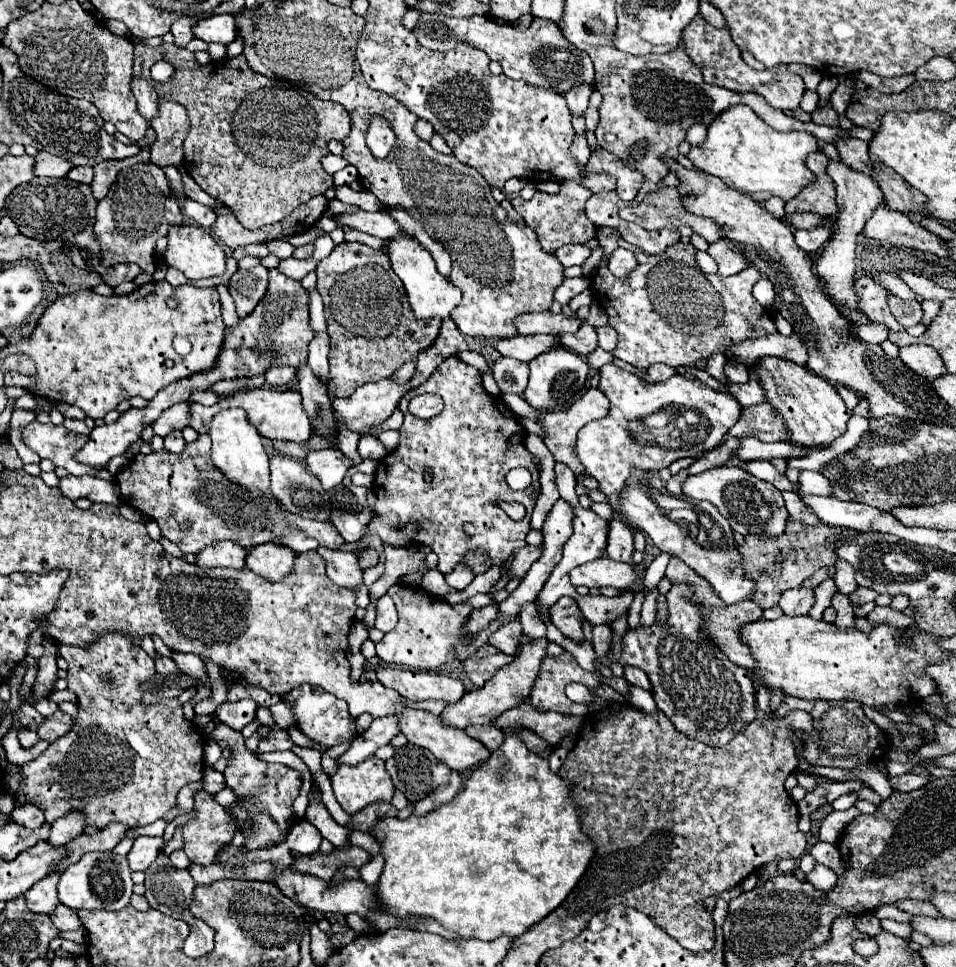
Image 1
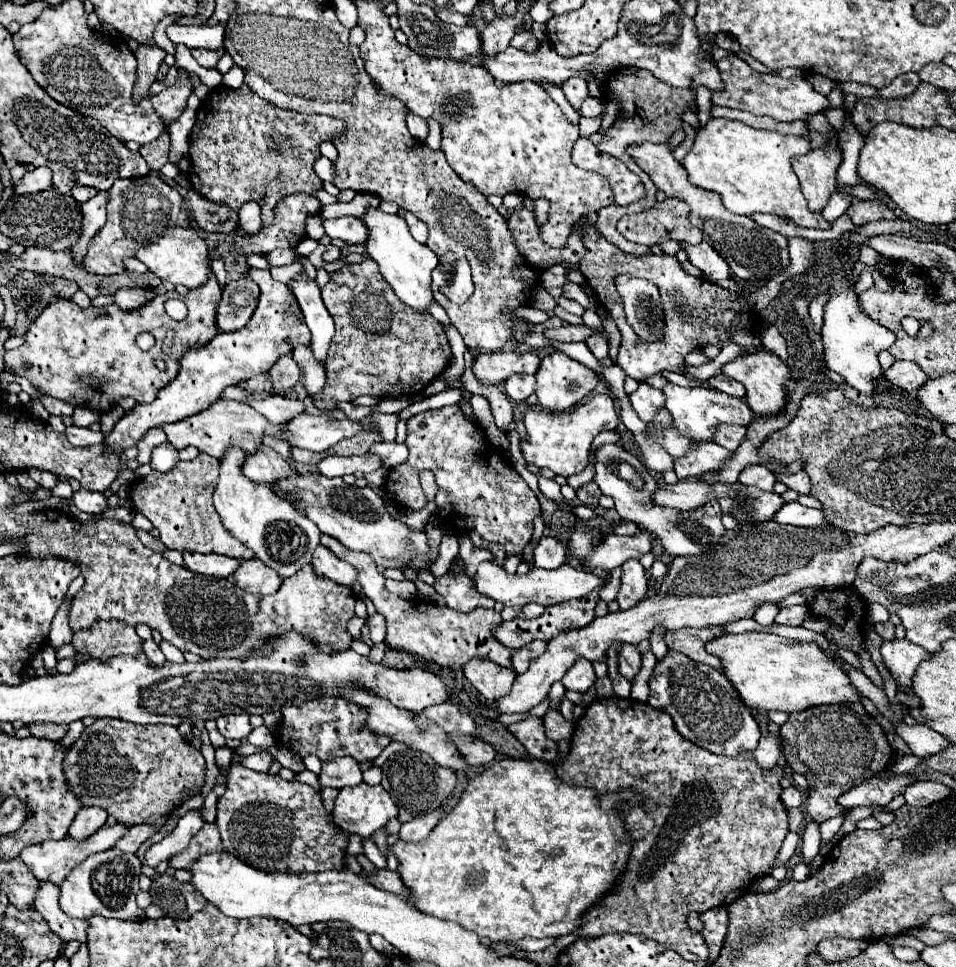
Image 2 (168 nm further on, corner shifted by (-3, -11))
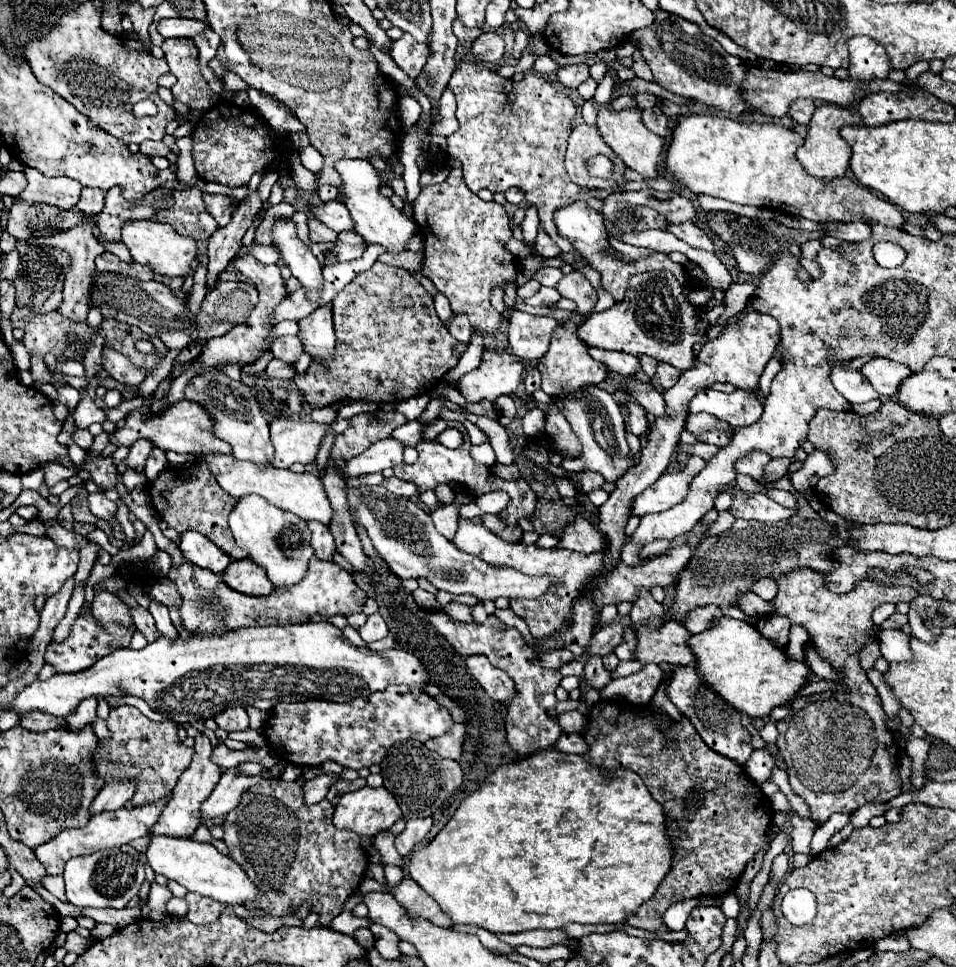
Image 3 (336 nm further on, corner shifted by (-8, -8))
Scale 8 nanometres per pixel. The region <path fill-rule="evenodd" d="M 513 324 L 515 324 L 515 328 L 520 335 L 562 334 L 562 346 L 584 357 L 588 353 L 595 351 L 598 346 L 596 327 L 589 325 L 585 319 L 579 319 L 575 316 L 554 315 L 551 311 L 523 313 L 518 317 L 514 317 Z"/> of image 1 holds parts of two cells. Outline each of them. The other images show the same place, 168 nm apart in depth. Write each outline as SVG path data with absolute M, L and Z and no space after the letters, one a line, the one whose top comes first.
M551 311L523 313L514 317L513 324L520 335L577 333L581 320L575 316L557 315Z
M585 319L580 320L581 325L577 333L562 334L562 346L585 357L597 349L598 333L596 327L589 325Z

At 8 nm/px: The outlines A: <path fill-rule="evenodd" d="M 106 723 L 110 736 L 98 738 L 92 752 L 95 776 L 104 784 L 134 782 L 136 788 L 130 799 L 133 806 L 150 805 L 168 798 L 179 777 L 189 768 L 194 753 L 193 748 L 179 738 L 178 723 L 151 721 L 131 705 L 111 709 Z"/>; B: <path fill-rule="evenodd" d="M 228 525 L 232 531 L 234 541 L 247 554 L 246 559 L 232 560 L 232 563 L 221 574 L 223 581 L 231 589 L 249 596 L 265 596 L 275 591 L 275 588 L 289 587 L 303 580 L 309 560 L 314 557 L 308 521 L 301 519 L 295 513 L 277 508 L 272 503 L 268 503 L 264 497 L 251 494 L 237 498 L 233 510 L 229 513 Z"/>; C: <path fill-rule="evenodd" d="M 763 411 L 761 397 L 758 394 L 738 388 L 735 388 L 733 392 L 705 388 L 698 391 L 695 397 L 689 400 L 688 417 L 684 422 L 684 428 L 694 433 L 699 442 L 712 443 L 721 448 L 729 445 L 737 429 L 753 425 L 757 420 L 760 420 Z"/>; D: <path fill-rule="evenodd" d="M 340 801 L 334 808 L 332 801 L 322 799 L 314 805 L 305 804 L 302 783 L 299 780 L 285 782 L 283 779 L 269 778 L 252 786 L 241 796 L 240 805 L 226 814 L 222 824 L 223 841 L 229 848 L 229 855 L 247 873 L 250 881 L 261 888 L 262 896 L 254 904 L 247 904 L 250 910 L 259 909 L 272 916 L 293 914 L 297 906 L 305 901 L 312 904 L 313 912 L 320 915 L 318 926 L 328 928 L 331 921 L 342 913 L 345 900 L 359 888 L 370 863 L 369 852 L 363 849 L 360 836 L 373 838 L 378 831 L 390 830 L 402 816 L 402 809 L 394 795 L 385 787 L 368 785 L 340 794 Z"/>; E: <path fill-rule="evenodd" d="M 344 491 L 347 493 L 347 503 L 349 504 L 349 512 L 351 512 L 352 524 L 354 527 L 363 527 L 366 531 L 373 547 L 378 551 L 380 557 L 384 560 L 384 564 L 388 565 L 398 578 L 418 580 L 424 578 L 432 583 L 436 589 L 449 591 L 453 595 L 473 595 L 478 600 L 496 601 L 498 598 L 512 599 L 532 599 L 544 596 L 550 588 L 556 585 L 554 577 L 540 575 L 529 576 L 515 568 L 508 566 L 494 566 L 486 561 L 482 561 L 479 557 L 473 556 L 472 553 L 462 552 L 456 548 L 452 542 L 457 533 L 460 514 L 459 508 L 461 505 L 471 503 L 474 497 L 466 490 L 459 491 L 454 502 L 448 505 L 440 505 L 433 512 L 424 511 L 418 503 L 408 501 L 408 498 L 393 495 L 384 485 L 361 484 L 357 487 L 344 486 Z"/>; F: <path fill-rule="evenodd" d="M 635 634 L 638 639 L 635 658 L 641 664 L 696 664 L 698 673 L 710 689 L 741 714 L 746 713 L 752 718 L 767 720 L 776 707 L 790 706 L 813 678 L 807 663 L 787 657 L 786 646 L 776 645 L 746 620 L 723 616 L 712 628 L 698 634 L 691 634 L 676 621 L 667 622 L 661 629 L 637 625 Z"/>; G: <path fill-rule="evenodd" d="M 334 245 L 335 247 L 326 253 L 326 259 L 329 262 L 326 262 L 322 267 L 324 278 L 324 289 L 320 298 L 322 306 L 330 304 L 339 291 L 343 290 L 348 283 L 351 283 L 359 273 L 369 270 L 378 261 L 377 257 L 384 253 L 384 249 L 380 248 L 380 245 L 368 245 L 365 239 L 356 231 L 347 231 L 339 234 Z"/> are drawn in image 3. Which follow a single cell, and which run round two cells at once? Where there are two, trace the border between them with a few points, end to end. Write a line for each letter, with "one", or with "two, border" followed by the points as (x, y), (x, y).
A: one
B: two, border (247, 557), (265, 571), (268, 579), (275, 587)
C: two, border (688, 414), (701, 411), (711, 413), (724, 420), (735, 430)
D: two, border (334, 808), (331, 819), (332, 823), (337, 828), (353, 830), (359, 836)
E: two, border (430, 513), (429, 516), (434, 527), (451, 541)
F: two, border (692, 634), (688, 638), (688, 644), (694, 652), (696, 663)
G: two, border (367, 244), (363, 252), (356, 258), (347, 261), (329, 262)

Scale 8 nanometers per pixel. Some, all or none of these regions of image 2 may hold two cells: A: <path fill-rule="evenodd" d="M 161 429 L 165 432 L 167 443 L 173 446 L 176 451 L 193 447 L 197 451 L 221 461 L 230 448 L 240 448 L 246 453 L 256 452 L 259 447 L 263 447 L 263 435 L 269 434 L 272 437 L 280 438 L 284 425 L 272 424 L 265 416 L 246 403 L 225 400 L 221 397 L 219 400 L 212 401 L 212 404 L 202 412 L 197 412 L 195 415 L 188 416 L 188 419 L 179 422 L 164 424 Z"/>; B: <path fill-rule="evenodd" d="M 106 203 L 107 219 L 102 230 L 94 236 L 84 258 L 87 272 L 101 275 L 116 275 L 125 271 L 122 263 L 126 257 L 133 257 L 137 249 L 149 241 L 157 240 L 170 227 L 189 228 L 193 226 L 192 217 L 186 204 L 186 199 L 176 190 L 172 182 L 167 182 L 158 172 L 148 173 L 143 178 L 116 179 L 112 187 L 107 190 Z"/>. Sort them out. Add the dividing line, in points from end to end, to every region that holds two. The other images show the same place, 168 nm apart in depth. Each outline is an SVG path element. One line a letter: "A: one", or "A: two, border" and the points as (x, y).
A: one
B: one

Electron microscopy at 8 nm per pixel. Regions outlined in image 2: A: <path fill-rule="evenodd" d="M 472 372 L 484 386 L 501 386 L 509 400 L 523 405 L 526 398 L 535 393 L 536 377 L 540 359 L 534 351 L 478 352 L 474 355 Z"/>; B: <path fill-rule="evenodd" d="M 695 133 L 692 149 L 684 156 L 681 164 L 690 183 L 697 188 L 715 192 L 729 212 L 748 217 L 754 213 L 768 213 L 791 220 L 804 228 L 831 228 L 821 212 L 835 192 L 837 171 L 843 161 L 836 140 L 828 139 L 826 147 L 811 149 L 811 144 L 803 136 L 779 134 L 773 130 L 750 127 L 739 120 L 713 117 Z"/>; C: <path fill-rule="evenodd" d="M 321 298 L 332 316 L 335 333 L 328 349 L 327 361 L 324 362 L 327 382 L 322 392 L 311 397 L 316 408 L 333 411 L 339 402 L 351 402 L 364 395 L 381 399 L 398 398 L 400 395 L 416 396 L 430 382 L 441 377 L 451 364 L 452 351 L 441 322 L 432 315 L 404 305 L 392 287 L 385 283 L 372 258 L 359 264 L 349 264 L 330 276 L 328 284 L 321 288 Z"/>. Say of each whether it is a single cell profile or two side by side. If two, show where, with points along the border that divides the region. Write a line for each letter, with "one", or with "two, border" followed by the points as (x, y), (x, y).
A: two, border (534, 375), (530, 373), (513, 374), (502, 386)
B: two, border (810, 149), (796, 154), (790, 160), (790, 165), (799, 181), (807, 205), (820, 213)
C: one

